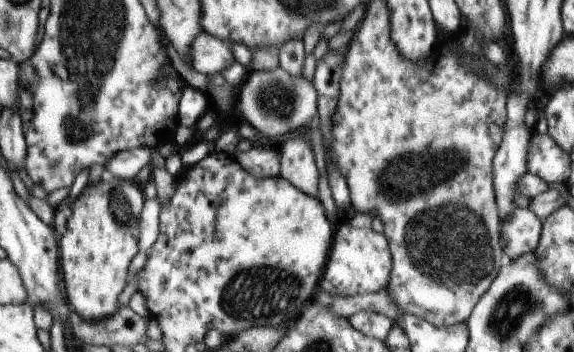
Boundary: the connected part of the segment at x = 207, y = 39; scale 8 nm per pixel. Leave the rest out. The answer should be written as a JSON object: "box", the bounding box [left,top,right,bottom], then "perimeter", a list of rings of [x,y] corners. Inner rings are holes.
{"box":[188,32,235,74],"perimeter":[[[199,32],[194,37],[188,55],[189,67],[197,74],[220,73],[224,67],[235,62],[231,43],[215,39],[205,32]]]}

